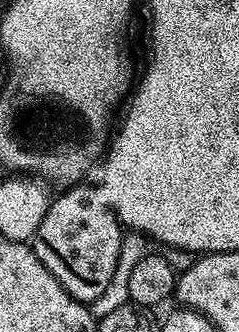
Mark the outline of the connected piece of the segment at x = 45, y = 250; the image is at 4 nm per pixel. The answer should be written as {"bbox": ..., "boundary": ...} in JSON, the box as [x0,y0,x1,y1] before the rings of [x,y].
{"bbox":[33,187,125,305],"boundary":[[[71,187],[64,195],[56,194],[47,207],[45,217],[39,226],[39,233],[33,240],[37,257],[49,269],[49,273],[53,273],[57,281],[61,281],[63,288],[74,299],[88,305],[97,297],[101,297],[101,293],[105,293],[105,288],[113,281],[125,234],[119,218],[107,204],[106,198],[96,188],[95,191],[91,187]]]}

